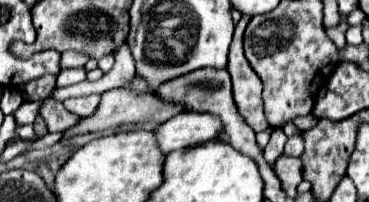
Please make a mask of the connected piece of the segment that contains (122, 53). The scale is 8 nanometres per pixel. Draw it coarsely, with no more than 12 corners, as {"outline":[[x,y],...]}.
{"outline":[[123,44],[113,68],[97,82],[53,90],[63,102],[71,96],[103,94],[127,86],[135,76],[133,56]]}

